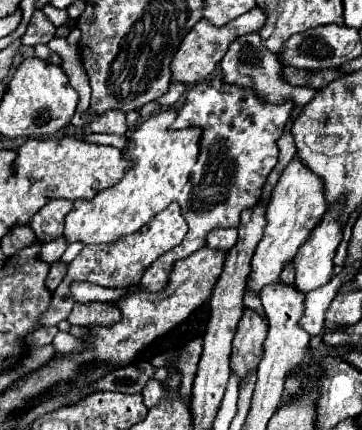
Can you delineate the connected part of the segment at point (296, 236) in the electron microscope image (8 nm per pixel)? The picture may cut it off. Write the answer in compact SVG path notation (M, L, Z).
M296 155L290 165L284 169L280 181L276 183L268 209L266 209L266 229L260 239L256 253L252 257L252 273L248 279L248 287L260 291L268 283L280 281L280 273L286 261L294 259L298 247L308 239L310 229L320 221L322 213L326 213L326 195L324 181L316 173L312 173L302 159Z

